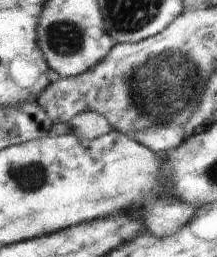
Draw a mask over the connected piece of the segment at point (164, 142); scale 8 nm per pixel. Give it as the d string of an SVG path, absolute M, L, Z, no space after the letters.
M152 126L135 132L133 139L153 152L167 153L185 140L183 126Z

